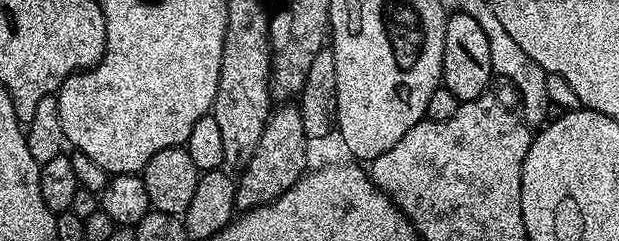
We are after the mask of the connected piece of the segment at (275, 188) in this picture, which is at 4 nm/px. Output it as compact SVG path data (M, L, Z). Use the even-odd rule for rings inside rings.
M280 104L269 113L268 123L262 132L262 140L258 140L258 148L254 148L254 156L250 156L250 164L246 164L239 171L240 178L238 174L236 206L239 211L253 210L273 202L299 178L304 177L308 170L307 140L306 128L302 128L299 105Z

